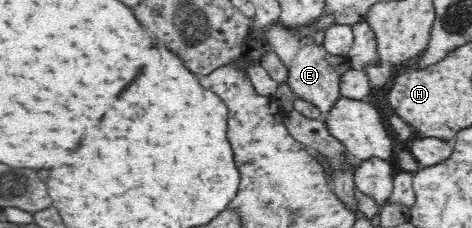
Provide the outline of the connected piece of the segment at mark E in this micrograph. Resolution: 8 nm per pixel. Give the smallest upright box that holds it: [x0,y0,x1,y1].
[265,26,351,115]

